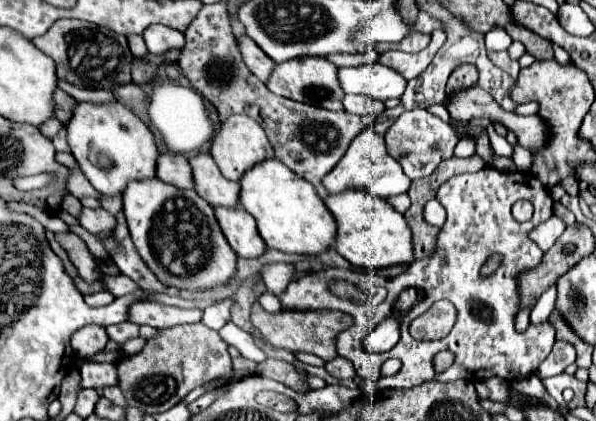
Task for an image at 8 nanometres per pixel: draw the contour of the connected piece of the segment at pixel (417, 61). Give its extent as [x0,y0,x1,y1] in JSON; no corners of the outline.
[379,30,447,80]

